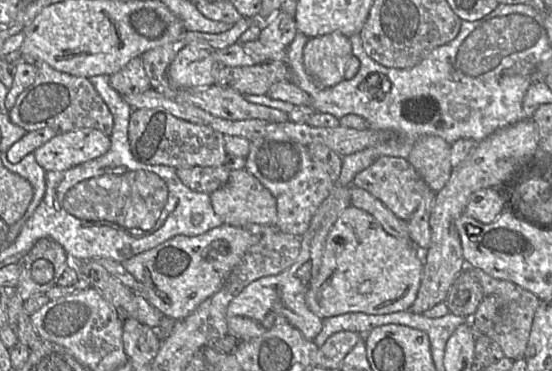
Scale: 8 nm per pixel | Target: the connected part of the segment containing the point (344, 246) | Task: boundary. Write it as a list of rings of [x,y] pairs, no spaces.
[[[346,207],[330,228],[319,270],[305,300],[321,319],[361,312],[388,314],[409,310],[418,293],[423,271],[423,253],[389,235],[369,213]]]

